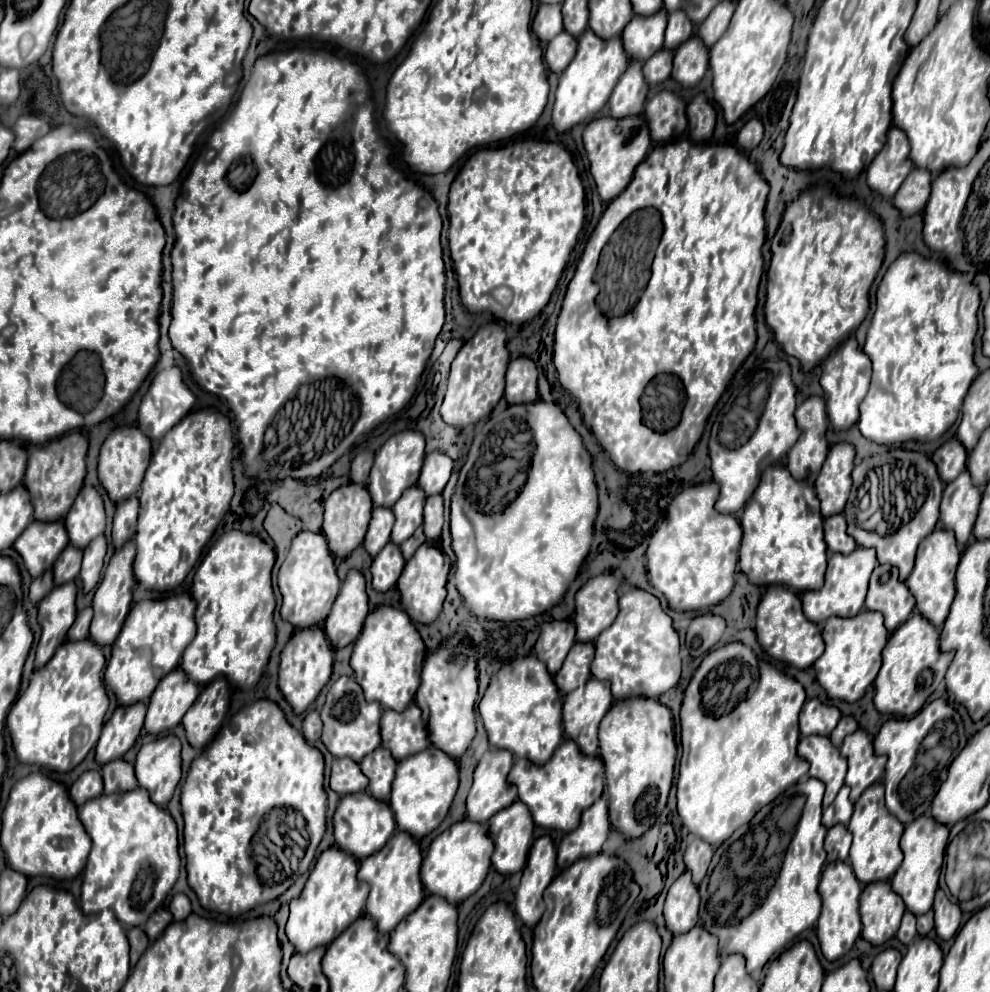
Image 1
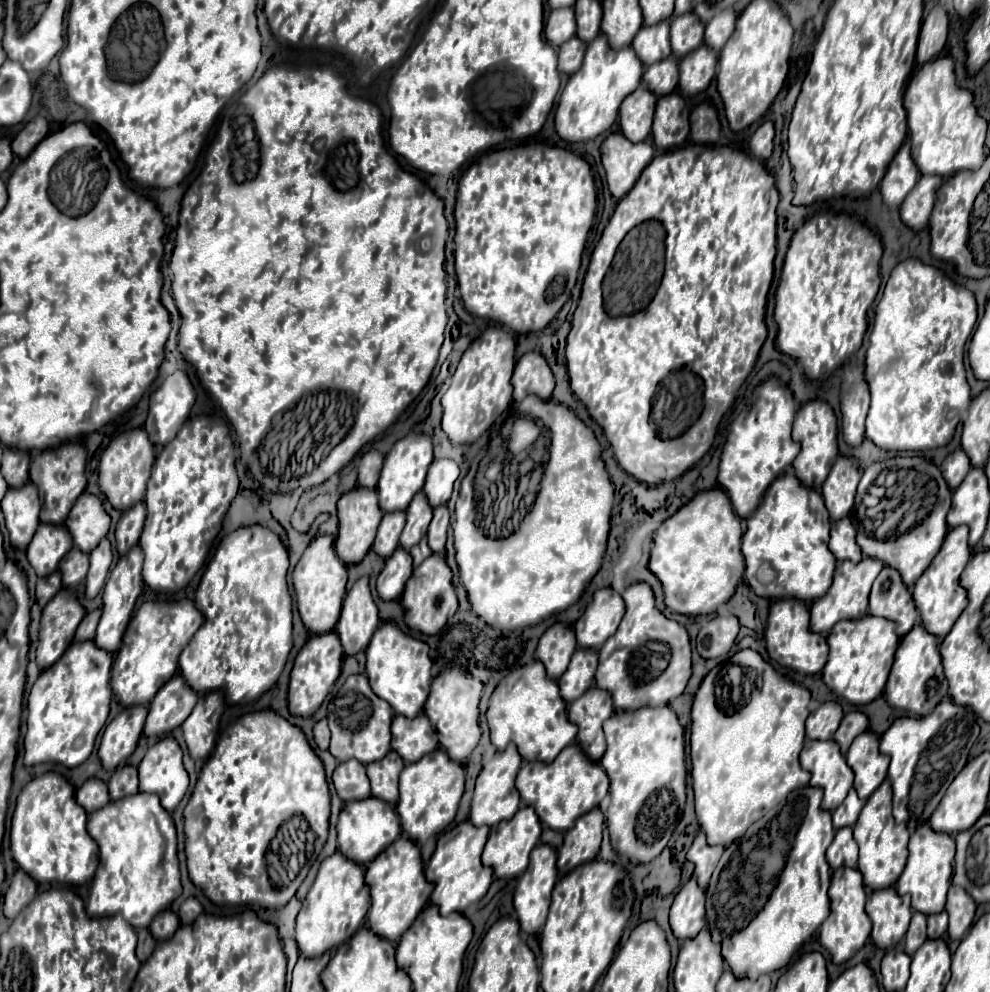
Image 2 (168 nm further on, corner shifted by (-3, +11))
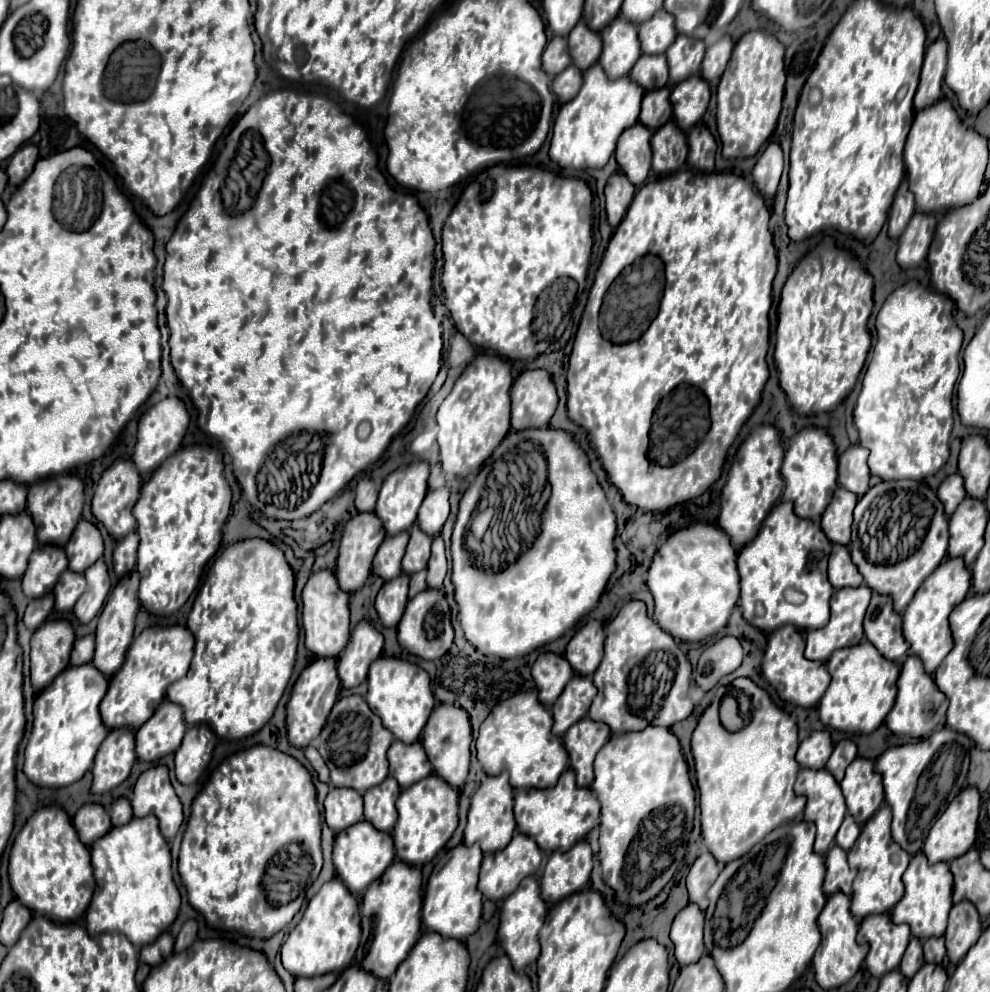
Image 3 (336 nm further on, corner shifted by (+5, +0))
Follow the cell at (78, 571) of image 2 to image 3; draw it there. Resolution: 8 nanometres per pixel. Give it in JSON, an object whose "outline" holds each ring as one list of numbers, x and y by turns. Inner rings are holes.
{"outline":[[67,569,59,577,59,583,55,585,55,591,53,591,55,611,71,611,77,599,81,597,81,593,85,591,85,587,87,587,85,577]]}

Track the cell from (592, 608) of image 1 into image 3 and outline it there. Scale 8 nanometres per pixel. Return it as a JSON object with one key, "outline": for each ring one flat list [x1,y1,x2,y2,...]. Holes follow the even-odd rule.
{"outline":[[589,621,581,627,567,645,565,659,571,663,577,675,591,677,603,659,605,627,599,621]]}

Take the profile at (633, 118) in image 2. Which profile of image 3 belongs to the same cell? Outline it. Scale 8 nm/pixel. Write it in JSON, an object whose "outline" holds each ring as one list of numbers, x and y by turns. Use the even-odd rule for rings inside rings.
{"outline":[[637,123,635,127,629,127,617,143,617,165,619,171,633,183,643,185,651,171,651,131]]}

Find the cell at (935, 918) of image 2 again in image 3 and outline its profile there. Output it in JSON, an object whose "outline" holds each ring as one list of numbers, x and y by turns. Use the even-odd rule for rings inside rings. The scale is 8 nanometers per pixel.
{"outline":[[933,937,923,941,923,951,925,951,925,961,933,965,941,965,945,959,945,941,943,937]]}

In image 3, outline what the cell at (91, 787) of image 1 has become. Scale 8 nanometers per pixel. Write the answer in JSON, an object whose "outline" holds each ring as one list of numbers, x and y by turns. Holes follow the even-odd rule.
{"outline":[[83,805,73,817,73,827,77,829,79,839,87,847,91,847,97,839,107,835,113,825,107,811,101,805]]}

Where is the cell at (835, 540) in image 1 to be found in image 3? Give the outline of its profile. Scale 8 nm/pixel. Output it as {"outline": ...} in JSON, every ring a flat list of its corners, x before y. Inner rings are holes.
{"outline":[[833,545,831,559,829,559,829,581,835,589,865,585,865,579,863,575,859,575,855,563,851,561,847,547]]}

